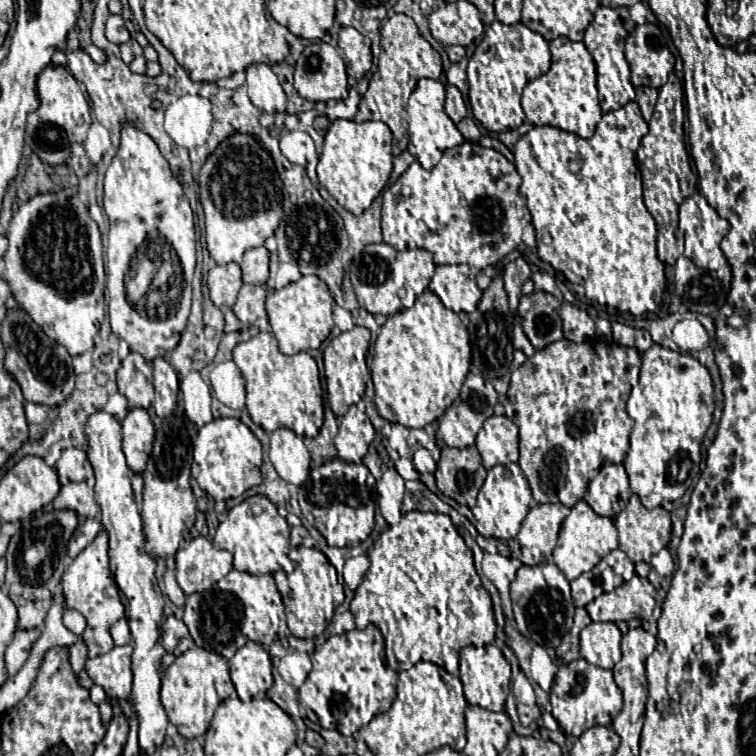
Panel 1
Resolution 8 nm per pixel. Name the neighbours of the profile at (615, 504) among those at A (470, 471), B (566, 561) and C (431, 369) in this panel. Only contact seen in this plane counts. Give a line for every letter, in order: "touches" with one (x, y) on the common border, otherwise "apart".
A: apart
B: touches (595, 511)
C: apart

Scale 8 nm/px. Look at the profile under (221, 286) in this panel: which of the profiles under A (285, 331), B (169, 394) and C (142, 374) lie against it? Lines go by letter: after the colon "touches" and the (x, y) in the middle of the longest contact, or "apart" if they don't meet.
A: apart
B: apart
C: apart

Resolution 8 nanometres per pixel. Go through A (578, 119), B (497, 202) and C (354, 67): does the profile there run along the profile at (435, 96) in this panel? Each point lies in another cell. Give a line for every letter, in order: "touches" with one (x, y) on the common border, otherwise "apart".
A: apart
B: touches (439, 159)
C: apart

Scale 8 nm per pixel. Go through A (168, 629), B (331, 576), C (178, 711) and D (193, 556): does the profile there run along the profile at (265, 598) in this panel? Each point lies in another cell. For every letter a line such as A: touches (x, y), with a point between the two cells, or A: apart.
A: touches (186, 626)
B: touches (281, 600)
C: touches (213, 651)
D: touches (212, 584)

